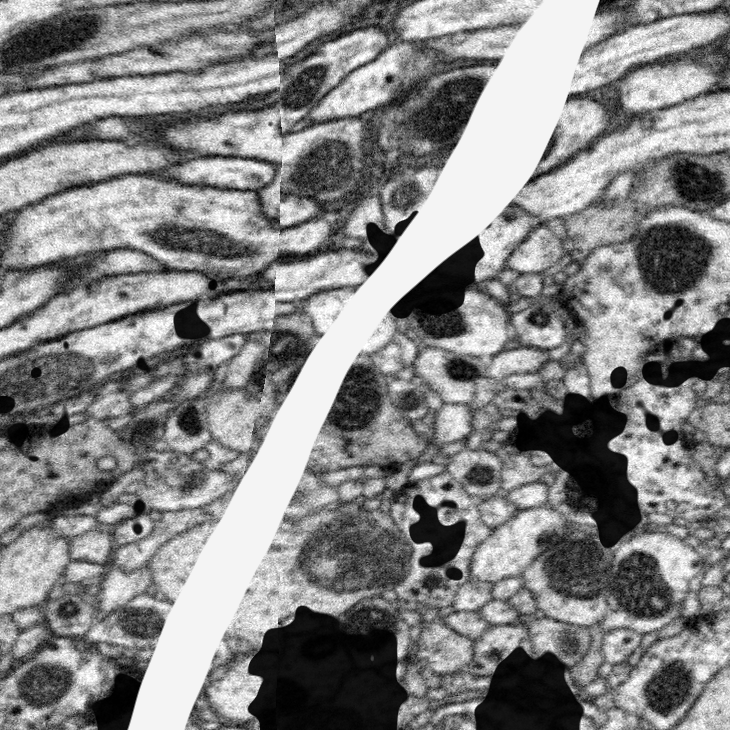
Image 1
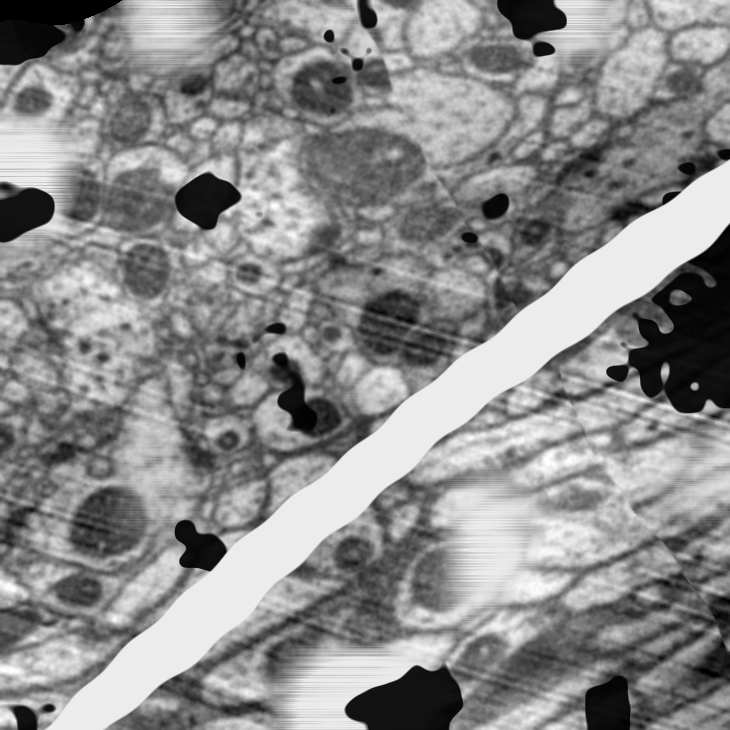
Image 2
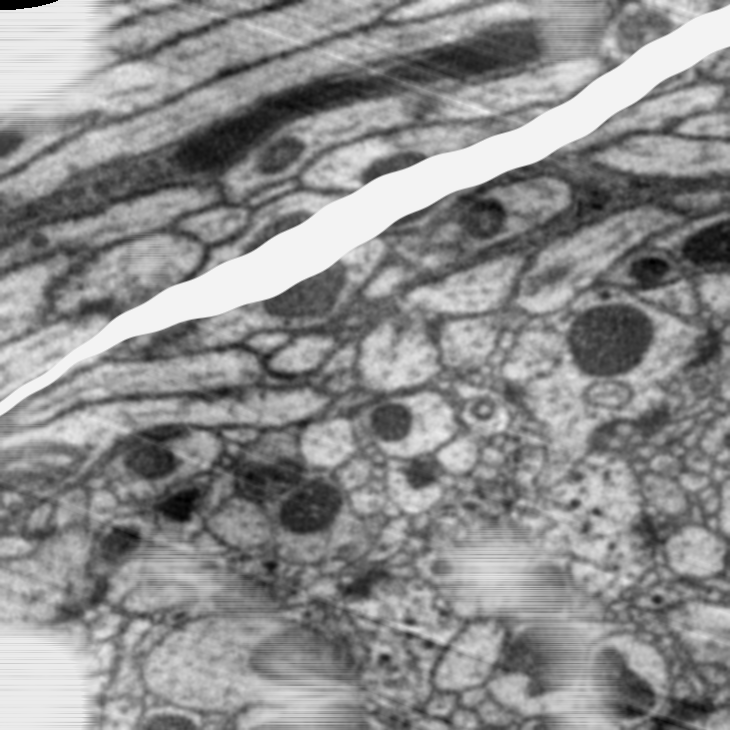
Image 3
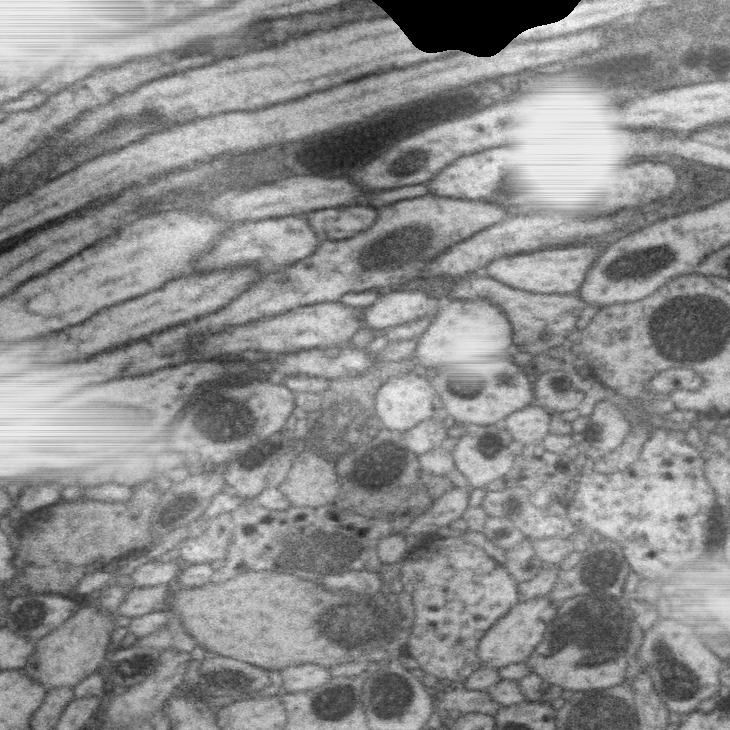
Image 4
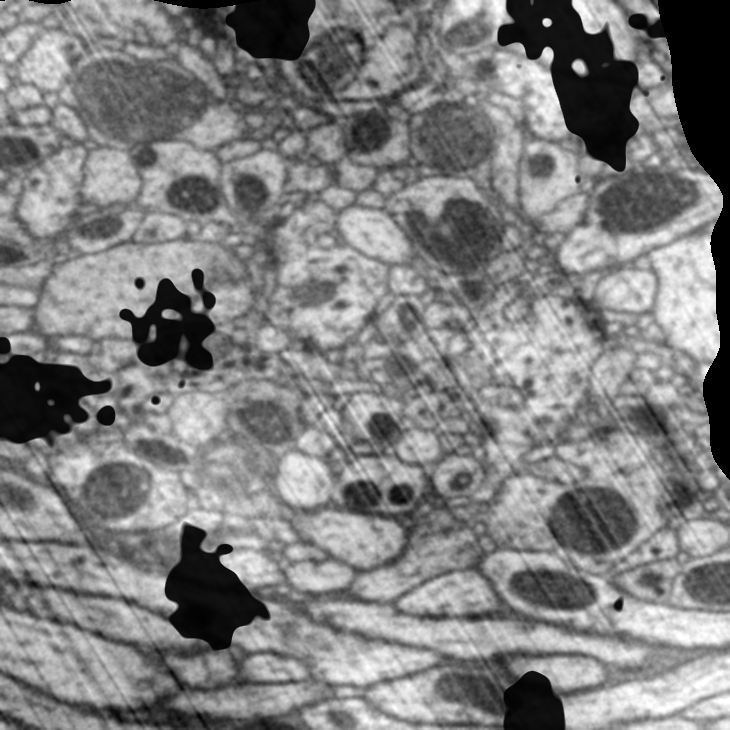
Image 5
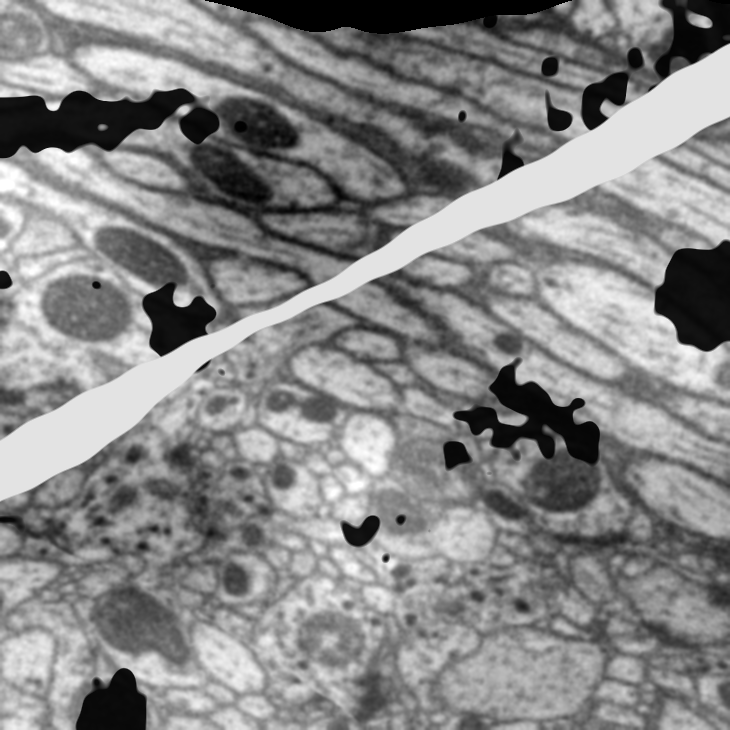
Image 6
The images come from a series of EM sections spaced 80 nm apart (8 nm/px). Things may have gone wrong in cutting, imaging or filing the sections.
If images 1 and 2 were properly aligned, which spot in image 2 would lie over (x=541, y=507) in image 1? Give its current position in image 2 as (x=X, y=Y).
(x=182, y=247)

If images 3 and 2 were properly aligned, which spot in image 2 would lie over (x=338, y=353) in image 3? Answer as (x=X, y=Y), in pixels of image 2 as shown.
(x=412, y=517)

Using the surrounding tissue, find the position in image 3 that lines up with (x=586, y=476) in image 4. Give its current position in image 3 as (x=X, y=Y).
(x=518, y=500)

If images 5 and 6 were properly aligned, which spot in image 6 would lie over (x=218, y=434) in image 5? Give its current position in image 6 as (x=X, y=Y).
(x=448, y=513)

